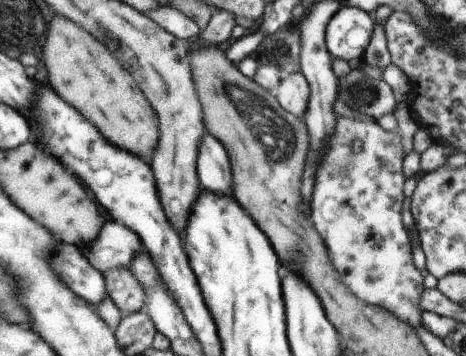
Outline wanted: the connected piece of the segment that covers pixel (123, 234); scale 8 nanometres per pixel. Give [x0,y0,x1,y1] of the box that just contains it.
[80,222,144,272]

